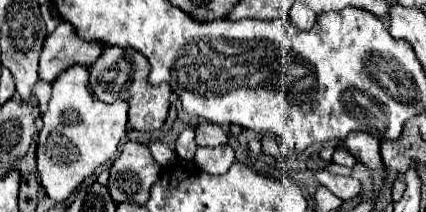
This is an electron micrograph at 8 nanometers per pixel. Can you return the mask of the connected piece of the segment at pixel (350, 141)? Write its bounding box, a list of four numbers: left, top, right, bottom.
[341,131,385,195]

